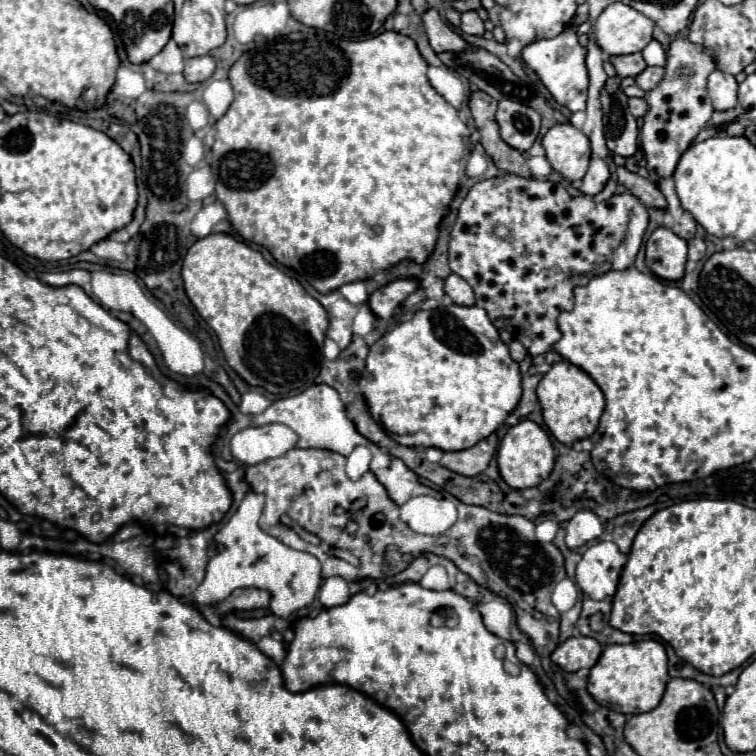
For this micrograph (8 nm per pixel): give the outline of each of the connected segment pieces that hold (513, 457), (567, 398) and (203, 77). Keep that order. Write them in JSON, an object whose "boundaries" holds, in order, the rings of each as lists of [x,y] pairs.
{"boundaries":[[[[529,419],[519,421],[517,425],[513,425],[505,433],[505,437],[503,437],[503,441],[497,449],[499,473],[511,489],[525,489],[525,487],[539,485],[551,473],[553,463],[555,463],[555,453],[553,453],[549,435],[537,423],[533,423]]],[[[559,361],[551,367],[547,375],[543,375],[541,383],[537,385],[537,397],[543,407],[543,421],[553,433],[557,441],[563,445],[573,445],[581,439],[587,439],[595,433],[599,425],[599,417],[605,409],[605,399],[597,383],[581,369],[571,365],[569,361]]],[[[211,55],[185,59],[183,75],[185,75],[185,81],[189,83],[203,83],[213,75],[213,71],[215,71],[215,61]]]]}

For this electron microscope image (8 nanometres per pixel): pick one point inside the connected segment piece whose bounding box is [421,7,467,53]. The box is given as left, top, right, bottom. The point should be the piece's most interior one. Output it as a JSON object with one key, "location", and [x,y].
{"location":[441,38]}

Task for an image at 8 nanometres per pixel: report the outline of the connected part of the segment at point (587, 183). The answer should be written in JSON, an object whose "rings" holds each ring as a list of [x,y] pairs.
{"rings":[[[593,157],[589,163],[589,169],[581,181],[579,191],[585,195],[597,195],[599,191],[603,191],[605,183],[609,181],[609,165],[605,161],[601,161],[599,157]]]}

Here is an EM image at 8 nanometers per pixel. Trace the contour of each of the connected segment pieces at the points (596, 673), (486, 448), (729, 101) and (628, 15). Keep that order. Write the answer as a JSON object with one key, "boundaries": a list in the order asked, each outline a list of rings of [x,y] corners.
{"boundaries":[[[[645,639],[629,645],[607,645],[599,661],[591,667],[587,691],[599,705],[607,705],[619,713],[633,715],[655,709],[665,693],[667,681],[669,675],[665,647],[655,639]]],[[[489,435],[487,439],[479,441],[471,449],[443,453],[439,465],[445,467],[445,469],[449,469],[449,471],[453,471],[453,473],[461,473],[465,477],[475,477],[477,473],[485,471],[485,467],[489,465],[489,461],[491,461],[497,445],[499,445],[497,435]]],[[[717,69],[709,75],[707,89],[715,111],[729,111],[737,107],[737,87],[739,87],[737,79],[729,73]]],[[[611,3],[599,15],[599,19],[593,23],[593,33],[595,33],[597,45],[603,49],[603,53],[629,55],[629,53],[639,53],[647,47],[647,43],[653,39],[653,35],[651,35],[653,27],[655,27],[655,23],[649,17],[645,17],[643,13],[635,11],[633,7],[629,7],[625,3]]]]}

